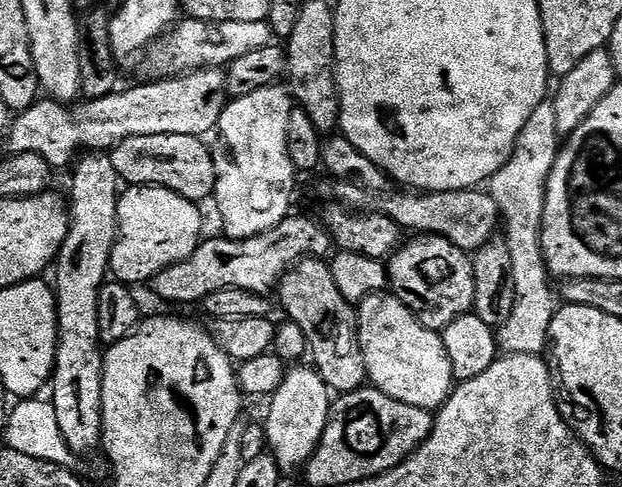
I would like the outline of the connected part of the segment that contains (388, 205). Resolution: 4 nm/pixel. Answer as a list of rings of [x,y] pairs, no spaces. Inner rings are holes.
[[[482,188],[453,190],[452,192],[388,192],[373,199],[373,209],[393,220],[403,231],[414,236],[443,238],[461,250],[476,252],[493,234],[492,227],[499,223],[500,211],[496,200]]]

